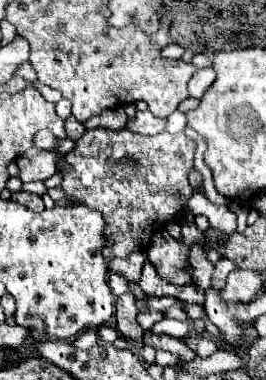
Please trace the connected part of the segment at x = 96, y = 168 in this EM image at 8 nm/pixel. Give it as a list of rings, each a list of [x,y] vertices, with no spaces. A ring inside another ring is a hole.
[[[87,129],[77,141],[75,149],[71,149],[67,155],[59,159],[57,173],[63,177],[61,189],[69,199],[75,203],[93,207],[99,211],[105,219],[105,237],[109,245],[101,255],[105,259],[115,259],[115,257],[129,257],[131,251],[135,249],[145,249],[151,243],[151,233],[161,231],[167,223],[173,223],[185,215],[187,201],[195,193],[205,193],[203,187],[195,187],[189,183],[187,173],[193,169],[193,151],[195,143],[185,137],[183,131],[171,135],[167,131],[161,131],[153,137],[143,137],[131,131],[113,131],[113,129]],[[61,165],[69,165],[71,171],[63,171]]]

